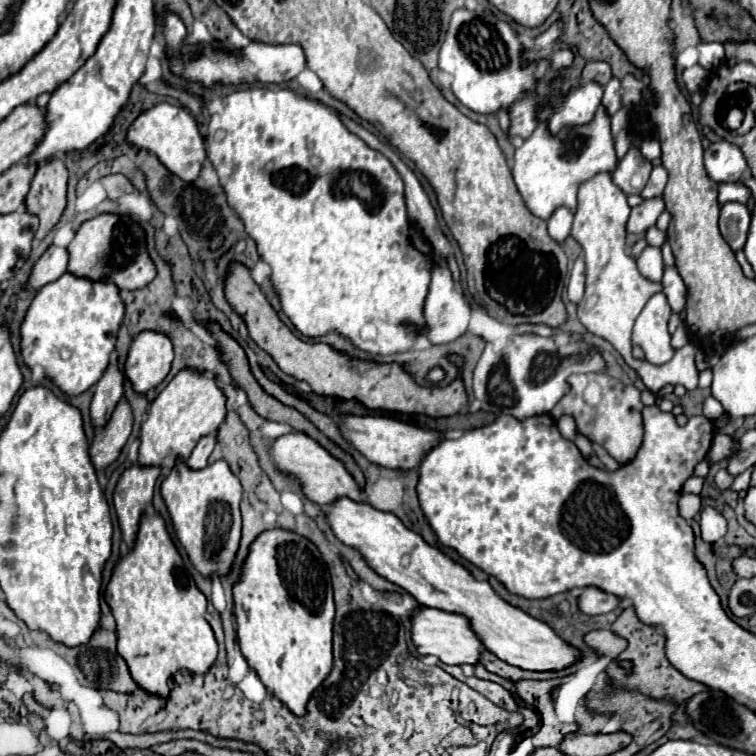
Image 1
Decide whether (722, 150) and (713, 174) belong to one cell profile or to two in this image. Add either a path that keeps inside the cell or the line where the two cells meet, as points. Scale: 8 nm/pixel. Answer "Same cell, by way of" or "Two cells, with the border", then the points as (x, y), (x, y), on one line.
Same cell, by way of (715, 172)

